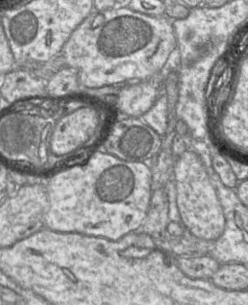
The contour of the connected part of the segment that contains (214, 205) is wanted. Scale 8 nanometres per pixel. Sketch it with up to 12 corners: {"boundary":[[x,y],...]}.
{"boundary":[[186,150],[173,180],[181,221],[216,240],[225,216],[199,156]]}

